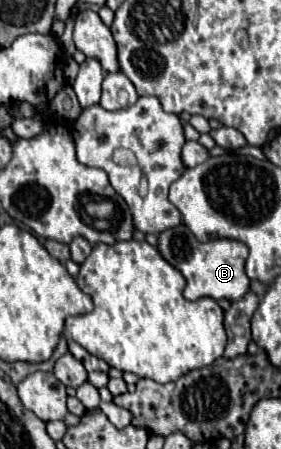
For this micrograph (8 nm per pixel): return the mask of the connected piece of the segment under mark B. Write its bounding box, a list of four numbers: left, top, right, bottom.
[159,224,249,300]

